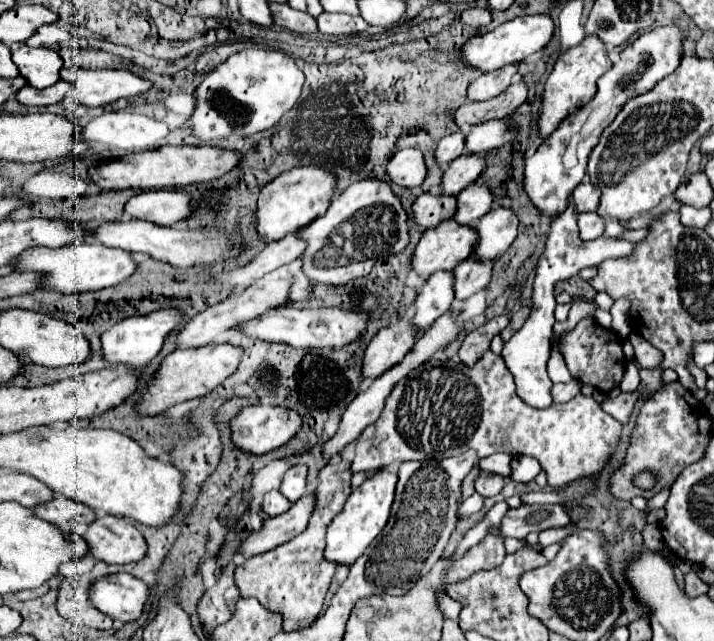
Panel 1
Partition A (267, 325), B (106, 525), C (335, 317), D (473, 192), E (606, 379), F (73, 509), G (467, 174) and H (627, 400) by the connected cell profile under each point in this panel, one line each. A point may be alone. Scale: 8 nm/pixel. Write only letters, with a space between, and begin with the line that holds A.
A C
B
D
E
F
G
H

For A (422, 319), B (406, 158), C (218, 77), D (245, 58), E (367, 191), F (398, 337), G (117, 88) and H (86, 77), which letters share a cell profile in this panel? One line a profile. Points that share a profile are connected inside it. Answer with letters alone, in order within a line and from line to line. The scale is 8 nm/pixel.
A
B
C D
E
F
G H

